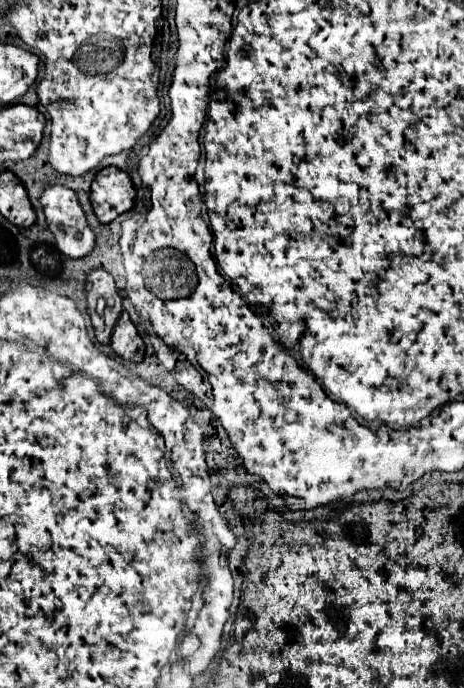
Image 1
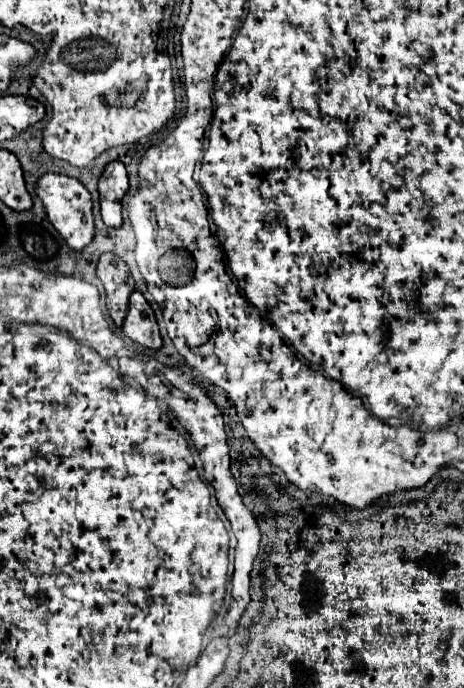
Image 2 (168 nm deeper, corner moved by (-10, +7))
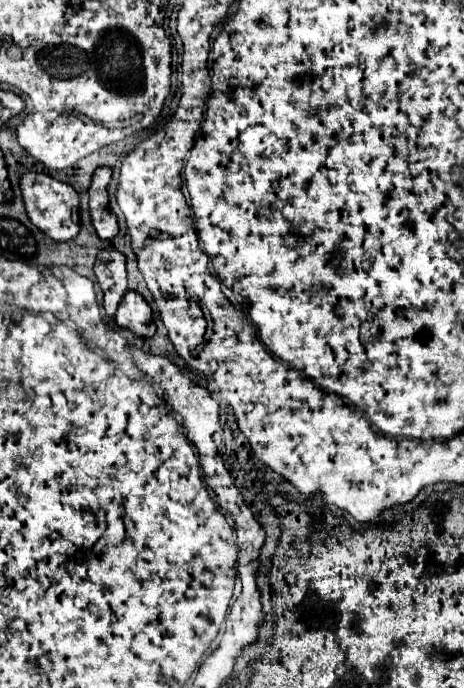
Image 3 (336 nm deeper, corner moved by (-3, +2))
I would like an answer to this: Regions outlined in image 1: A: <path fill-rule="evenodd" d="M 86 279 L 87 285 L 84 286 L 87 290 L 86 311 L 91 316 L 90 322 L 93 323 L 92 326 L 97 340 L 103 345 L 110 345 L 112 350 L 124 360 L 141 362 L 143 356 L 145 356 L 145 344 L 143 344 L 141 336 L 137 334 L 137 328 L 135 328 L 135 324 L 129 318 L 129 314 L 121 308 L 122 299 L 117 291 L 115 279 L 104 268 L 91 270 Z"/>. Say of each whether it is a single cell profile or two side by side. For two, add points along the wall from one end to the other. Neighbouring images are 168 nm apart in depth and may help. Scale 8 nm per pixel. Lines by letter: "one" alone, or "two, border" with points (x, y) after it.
A: two, border (123, 310), (114, 323), (110, 344)

